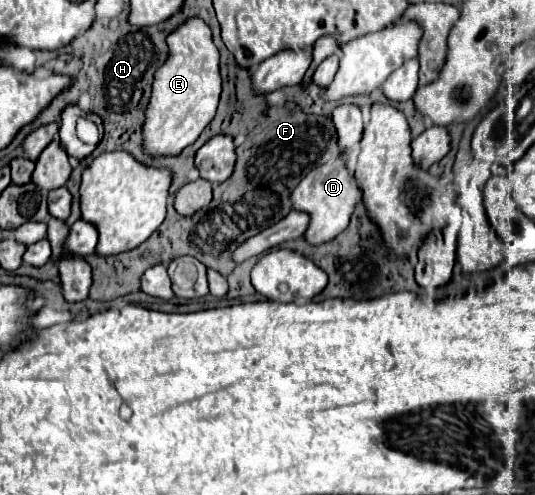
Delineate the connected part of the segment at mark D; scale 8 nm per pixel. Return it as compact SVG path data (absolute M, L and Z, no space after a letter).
M344 155L312 169L292 191L292 207L310 213L310 227L304 233L304 237L312 245L338 237L348 227L350 217L358 203L360 203L360 185L356 183L356 175L352 175Z

